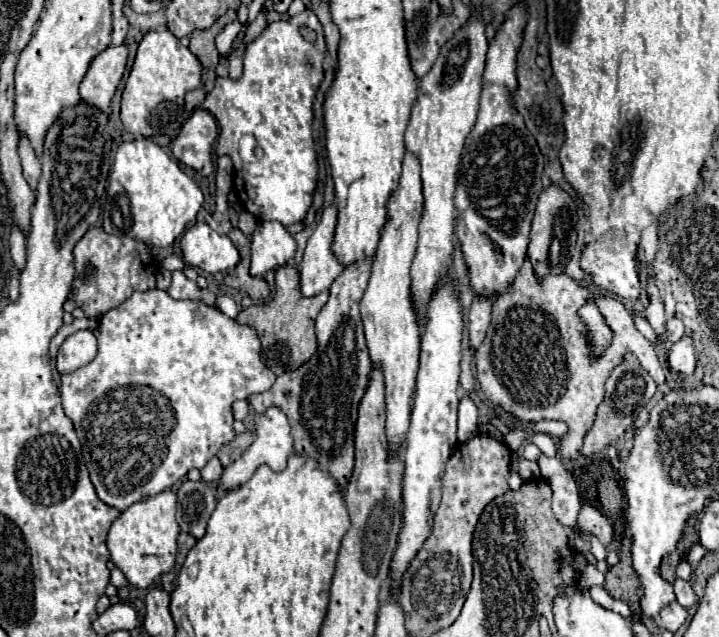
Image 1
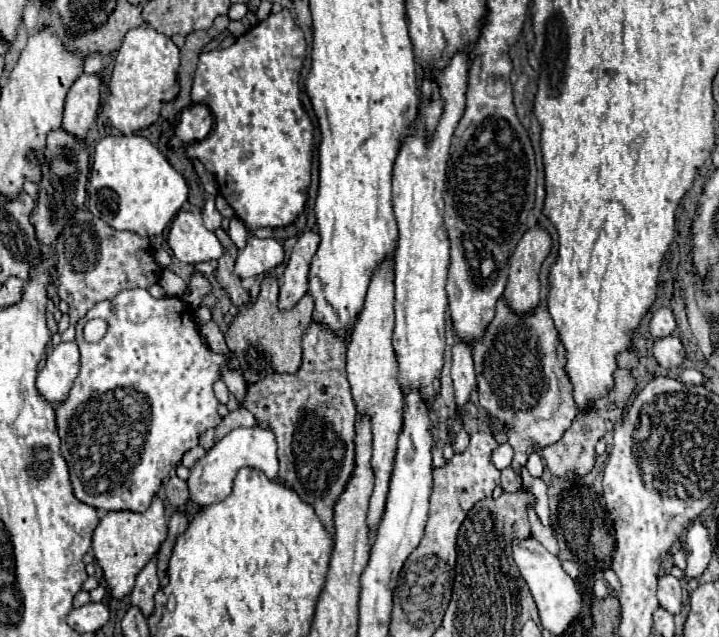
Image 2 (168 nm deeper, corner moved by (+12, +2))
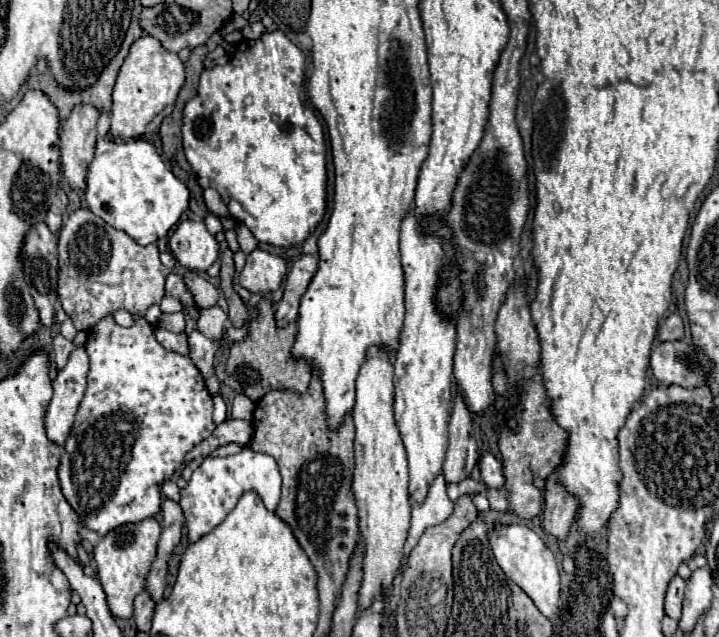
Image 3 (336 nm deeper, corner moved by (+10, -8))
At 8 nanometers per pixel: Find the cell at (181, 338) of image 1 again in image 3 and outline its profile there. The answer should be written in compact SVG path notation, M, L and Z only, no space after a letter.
M106 316L102 318L94 328L92 328L92 338L86 342L86 352L90 356L90 372L88 372L88 386L86 386L86 392L84 392L84 398L78 406L78 412L76 412L76 420L74 420L74 426L66 438L66 444L64 444L64 452L62 452L62 458L60 458L60 466L58 466L58 476L60 476L60 484L62 486L62 492L66 496L66 500L70 502L70 506L76 510L76 514L82 518L84 526L90 528L90 530L96 530L100 534L106 534L122 524L128 524L128 522L142 522L146 518L152 518L160 512L160 504L162 504L162 484L164 480L170 480L174 476L174 472L184 464L184 458L186 454L196 446L200 444L204 438L208 438L216 424L212 420L212 412L214 412L214 402L212 402L212 394L206 390L206 384L202 382L202 374L200 370L196 368L196 364L192 362L192 358L186 354L178 354L174 350L166 350L158 340L156 340L156 334L154 334L154 328L156 324L150 324L144 316L134 316L134 324L124 328L124 326L118 326L114 322L112 316Z

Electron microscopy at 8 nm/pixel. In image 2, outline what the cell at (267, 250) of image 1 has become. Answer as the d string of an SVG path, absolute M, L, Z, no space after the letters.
M250 236L246 248L238 254L234 272L240 278L260 276L282 264L284 248L274 238L256 238Z

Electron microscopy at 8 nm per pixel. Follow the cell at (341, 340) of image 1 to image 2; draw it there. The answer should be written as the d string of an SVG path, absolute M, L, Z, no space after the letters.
M310 324L304 338L304 358L296 374L272 374L264 380L250 384L242 400L242 406L248 408L260 428L272 428L278 442L278 460L280 460L280 482L288 484L300 500L310 504L316 516L322 520L324 528L334 536L334 504L344 492L348 480L352 478L354 468L354 436L356 436L356 404L350 394L350 384L346 380L346 342L330 334L322 324Z

